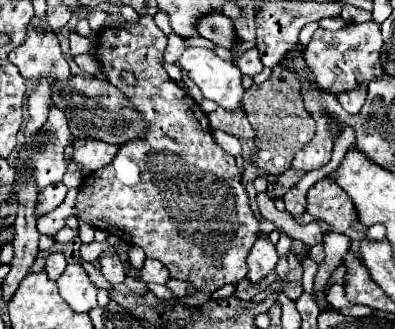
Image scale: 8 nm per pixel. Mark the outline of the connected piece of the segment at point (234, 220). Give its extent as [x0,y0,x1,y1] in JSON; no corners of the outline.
[75,16,259,292]

